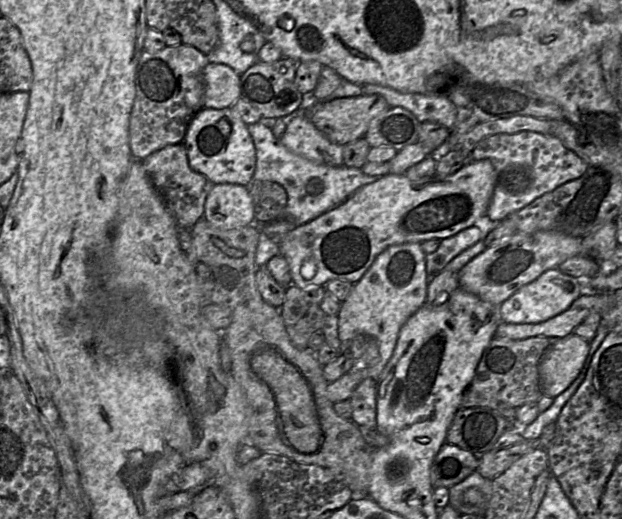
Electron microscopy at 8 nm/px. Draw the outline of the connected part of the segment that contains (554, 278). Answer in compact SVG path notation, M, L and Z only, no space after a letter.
M558 268L547 270L499 305L501 322L507 324L536 324L555 317L567 310L582 294L598 292L586 290L585 282L589 282L591 278L575 278L563 273Z

